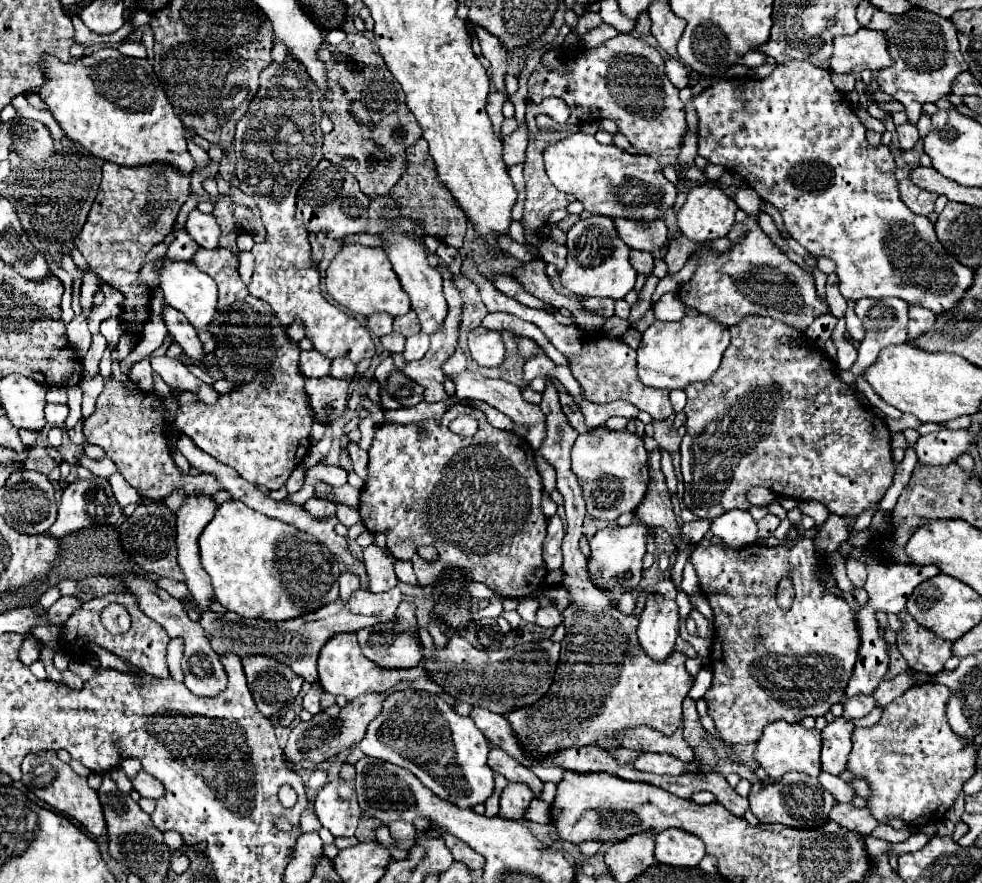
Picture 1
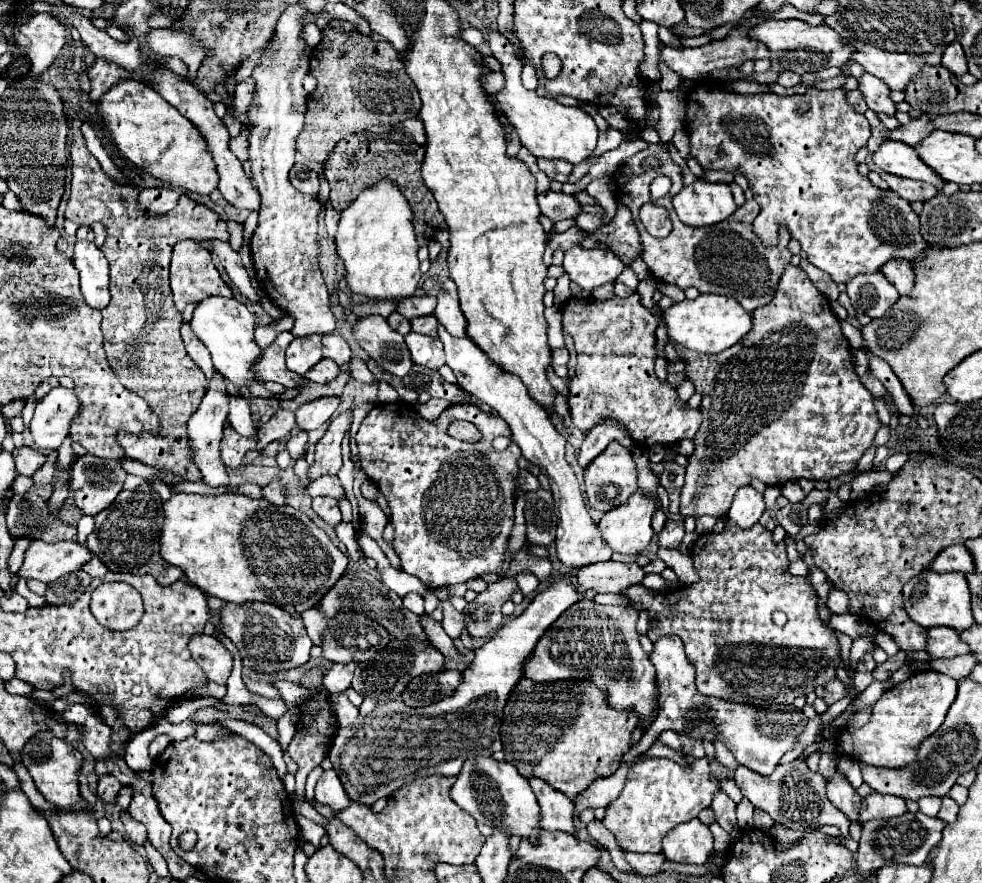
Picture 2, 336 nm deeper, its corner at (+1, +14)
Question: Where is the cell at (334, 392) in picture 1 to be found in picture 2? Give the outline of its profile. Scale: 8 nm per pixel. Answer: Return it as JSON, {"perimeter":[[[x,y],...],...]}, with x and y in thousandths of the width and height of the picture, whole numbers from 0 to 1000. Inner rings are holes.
{"perimeter":[[[327,407],[319,418],[315,418],[311,422],[313,429],[327,434],[327,436],[337,434],[343,425],[345,425],[345,413],[341,413],[341,409],[337,409],[337,407]]]}

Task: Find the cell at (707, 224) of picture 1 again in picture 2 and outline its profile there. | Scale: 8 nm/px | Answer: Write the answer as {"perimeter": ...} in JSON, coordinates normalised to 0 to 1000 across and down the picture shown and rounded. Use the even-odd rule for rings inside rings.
{"perimeter":[[[708,203],[702,212],[696,212],[685,223],[685,234],[691,248],[704,257],[728,255],[751,237],[740,207],[722,207],[718,203]]]}

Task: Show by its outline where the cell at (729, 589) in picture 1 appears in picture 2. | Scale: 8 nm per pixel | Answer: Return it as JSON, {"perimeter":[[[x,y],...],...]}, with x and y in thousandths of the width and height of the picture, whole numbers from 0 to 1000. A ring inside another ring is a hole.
{"perimeter":[[[740,590],[734,604],[718,604],[706,617],[704,633],[712,649],[712,660],[681,672],[663,672],[655,663],[643,663],[643,667],[634,672],[643,678],[647,690],[661,690],[663,701],[669,701],[661,715],[663,726],[669,726],[677,717],[693,721],[700,746],[710,760],[708,771],[712,785],[757,798],[803,798],[812,789],[824,787],[830,778],[842,776],[850,769],[856,749],[854,724],[850,721],[850,715],[836,703],[832,694],[832,672],[822,653],[810,653],[803,649],[799,615],[801,608],[795,615],[789,615],[785,601],[773,592],[765,599],[753,599],[746,590]],[[791,692],[801,699],[797,708],[791,708],[787,701]]]}

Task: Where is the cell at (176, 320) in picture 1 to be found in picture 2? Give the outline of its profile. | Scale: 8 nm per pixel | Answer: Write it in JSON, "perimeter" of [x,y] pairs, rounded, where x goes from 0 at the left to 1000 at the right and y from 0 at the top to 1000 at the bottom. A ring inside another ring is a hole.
{"perimeter":[[[296,375],[286,377],[272,395],[266,398],[264,409],[260,409],[258,413],[258,422],[268,431],[282,431],[290,438],[302,438],[307,434],[307,425],[290,416],[290,395],[296,386],[298,386]]]}

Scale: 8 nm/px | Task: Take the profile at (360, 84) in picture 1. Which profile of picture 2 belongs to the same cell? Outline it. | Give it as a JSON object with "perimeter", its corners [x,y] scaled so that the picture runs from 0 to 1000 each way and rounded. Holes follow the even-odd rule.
{"perimeter":[[[331,31],[327,35],[327,46],[323,51],[323,58],[317,65],[317,85],[323,89],[323,101],[315,110],[313,117],[313,128],[311,128],[311,144],[302,157],[302,169],[304,173],[329,189],[335,176],[339,173],[341,164],[355,155],[355,153],[366,153],[372,151],[378,142],[404,142],[416,133],[427,130],[429,114],[423,96],[414,87],[410,71],[406,67],[406,60],[402,60],[402,53],[394,46],[382,46],[374,40],[368,40],[364,35],[345,35],[339,31]]]}

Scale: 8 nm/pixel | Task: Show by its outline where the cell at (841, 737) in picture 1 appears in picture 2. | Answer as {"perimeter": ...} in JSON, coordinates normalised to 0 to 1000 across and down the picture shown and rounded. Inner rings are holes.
{"perimeter":[[[850,873],[842,887],[842,903],[844,907],[856,916],[867,930],[871,930],[871,923],[875,921],[875,912],[877,912],[877,903],[871,896],[871,891],[867,891],[867,887],[863,884],[858,873]]]}

